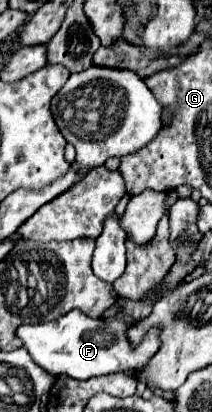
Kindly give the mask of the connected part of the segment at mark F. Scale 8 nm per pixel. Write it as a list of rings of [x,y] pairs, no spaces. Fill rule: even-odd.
[[[74,309],[50,323],[22,325],[16,333],[36,365],[50,371],[52,375],[68,375],[72,379],[84,381],[110,373],[136,375],[146,367],[148,359],[160,347],[160,327],[152,327],[138,345],[132,345],[126,335],[126,329],[130,329],[132,325],[134,323],[122,319],[90,319],[82,311]]]

